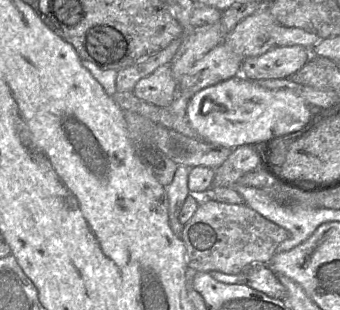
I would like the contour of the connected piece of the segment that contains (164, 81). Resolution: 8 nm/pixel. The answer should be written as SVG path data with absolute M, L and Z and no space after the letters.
M162 65L140 79L132 92L147 103L169 107L177 95L177 81L172 75L170 65Z

